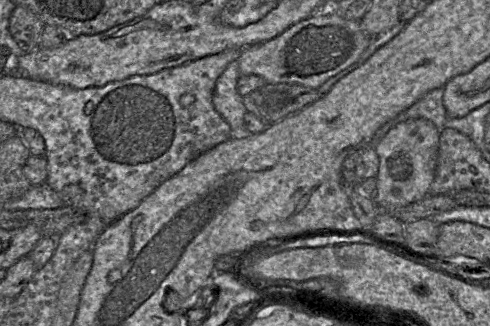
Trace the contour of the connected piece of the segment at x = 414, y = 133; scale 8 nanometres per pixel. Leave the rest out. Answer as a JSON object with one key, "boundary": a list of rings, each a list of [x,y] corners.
{"boundary":[[[424,118],[409,119],[393,126],[374,146],[379,157],[373,201],[381,209],[409,205],[424,198],[434,180],[440,130]]]}

